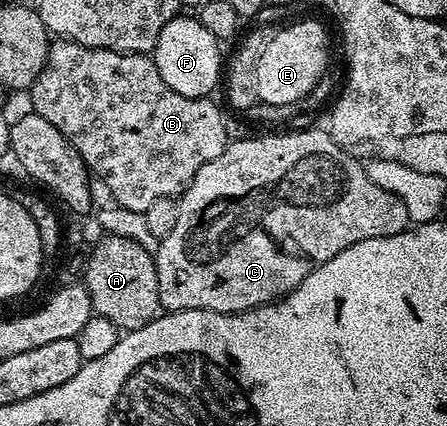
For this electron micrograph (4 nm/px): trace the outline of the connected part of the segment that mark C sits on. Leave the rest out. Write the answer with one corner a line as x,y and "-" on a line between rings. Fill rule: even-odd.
310,128
307,132
286,132
283,136
254,136
251,140
231,139
220,158
212,158
200,170
196,170
196,178
186,187
178,200
179,216
172,234
157,241
153,253
156,274
160,282
160,305
166,312
183,312
184,310
208,310
209,312
247,312
250,308
258,308
261,304
272,304
290,295
290,291
312,270
324,266
328,258
336,258
340,250
348,250
348,246
356,246
356,242
364,242
364,238
388,238
392,234
400,234
411,227
408,210
404,202
396,198
396,194
388,194
388,190
376,186
372,178
368,178
363,161
350,156
335,142
329,131

